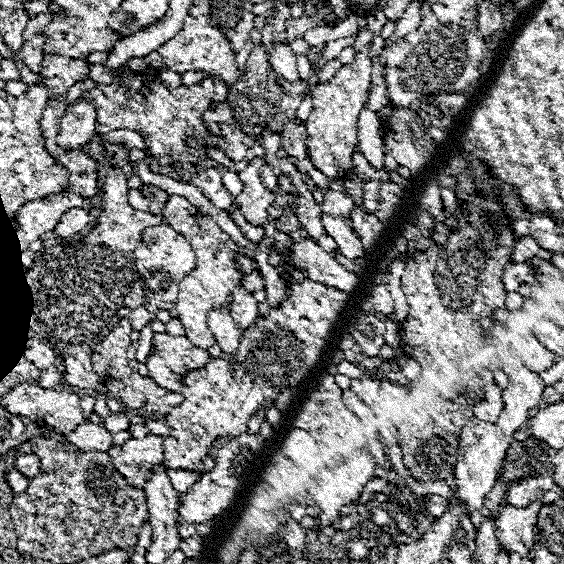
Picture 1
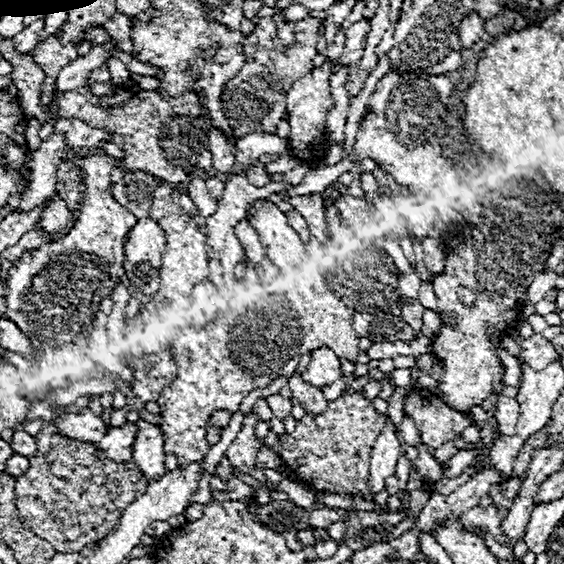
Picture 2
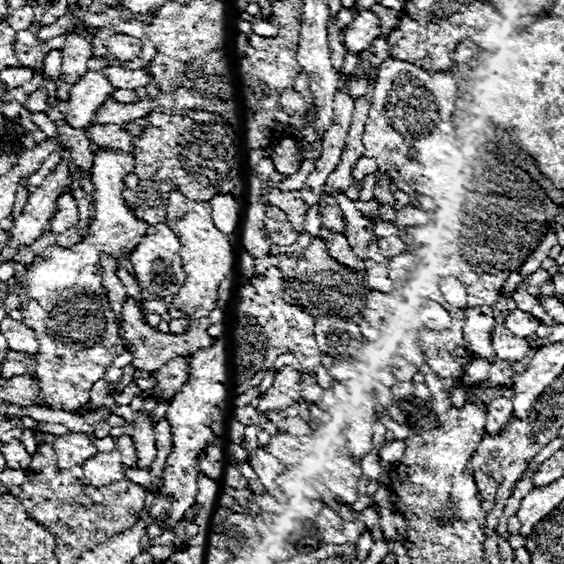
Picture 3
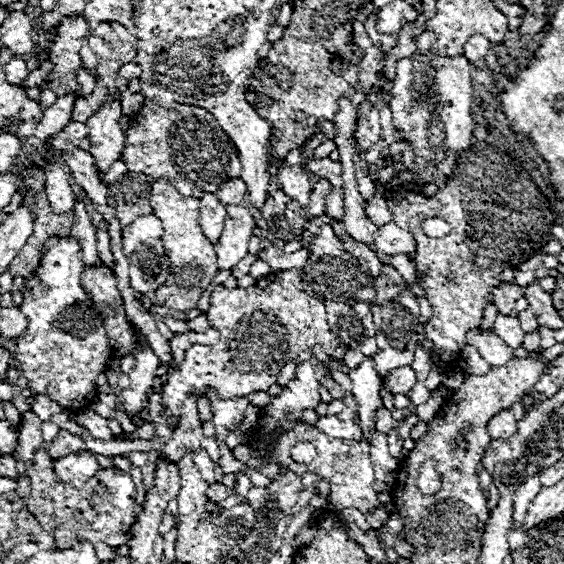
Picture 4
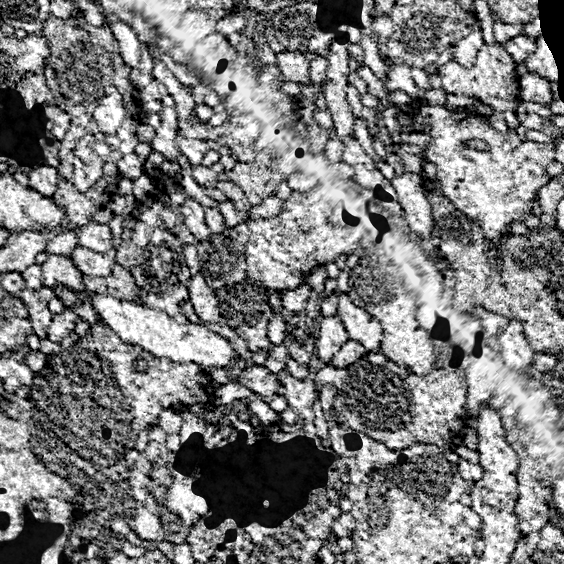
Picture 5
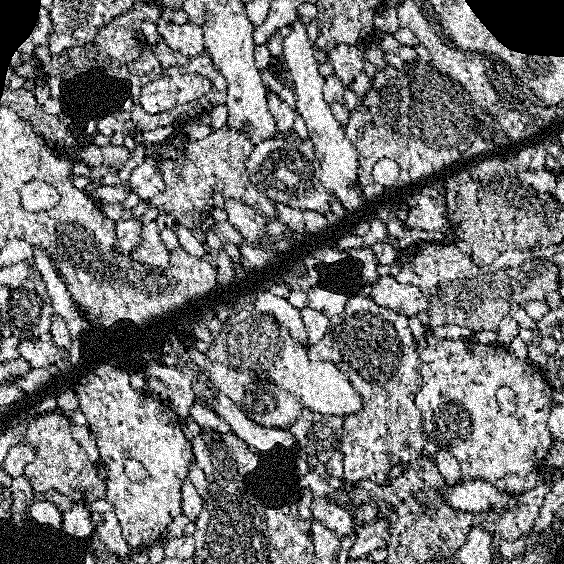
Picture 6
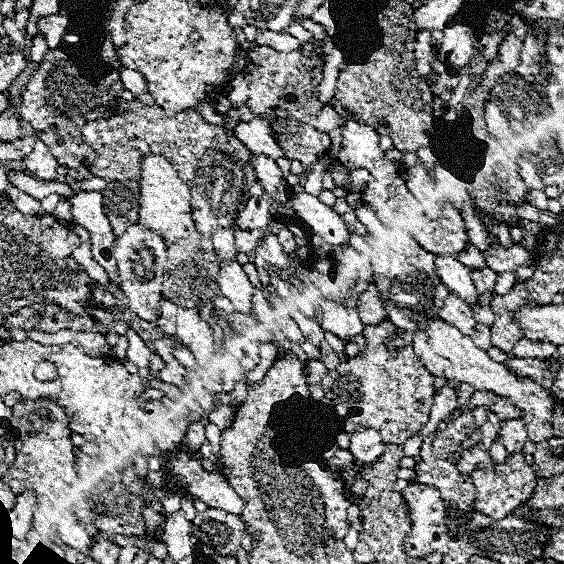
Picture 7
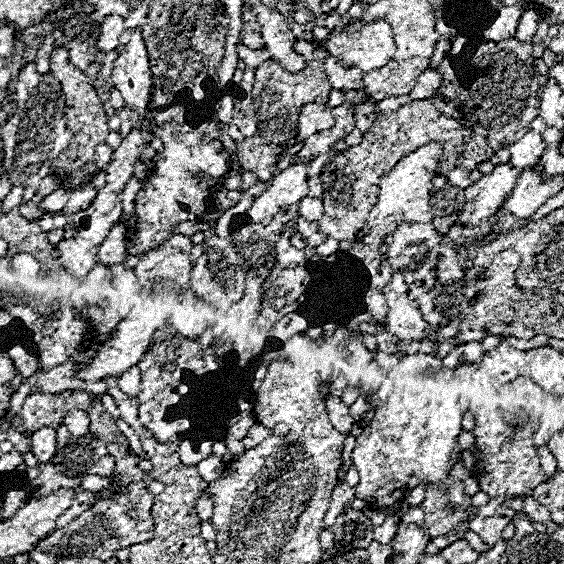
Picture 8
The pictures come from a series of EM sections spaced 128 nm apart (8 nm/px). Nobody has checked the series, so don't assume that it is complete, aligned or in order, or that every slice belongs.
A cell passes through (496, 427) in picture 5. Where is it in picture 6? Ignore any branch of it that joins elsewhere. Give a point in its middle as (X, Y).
(476, 495)

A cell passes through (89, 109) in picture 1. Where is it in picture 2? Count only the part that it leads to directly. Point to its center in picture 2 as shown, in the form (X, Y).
(43, 183)

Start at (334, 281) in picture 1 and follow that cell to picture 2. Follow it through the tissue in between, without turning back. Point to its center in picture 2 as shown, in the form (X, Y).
(282, 245)

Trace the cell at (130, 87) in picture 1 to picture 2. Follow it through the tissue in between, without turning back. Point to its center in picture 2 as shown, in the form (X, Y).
(167, 138)

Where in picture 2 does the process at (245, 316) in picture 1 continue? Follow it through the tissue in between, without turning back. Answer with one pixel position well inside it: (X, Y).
(224, 249)

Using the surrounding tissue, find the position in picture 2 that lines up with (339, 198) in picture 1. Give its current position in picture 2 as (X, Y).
(317, 187)

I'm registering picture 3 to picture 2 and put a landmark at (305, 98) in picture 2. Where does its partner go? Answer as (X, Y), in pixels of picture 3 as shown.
(293, 103)

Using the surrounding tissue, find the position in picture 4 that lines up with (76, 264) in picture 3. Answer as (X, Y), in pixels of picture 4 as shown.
(70, 254)

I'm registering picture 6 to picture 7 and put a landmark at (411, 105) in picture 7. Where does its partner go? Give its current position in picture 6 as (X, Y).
(480, 177)

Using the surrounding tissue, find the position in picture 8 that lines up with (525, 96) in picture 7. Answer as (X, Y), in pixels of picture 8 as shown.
(41, 93)

